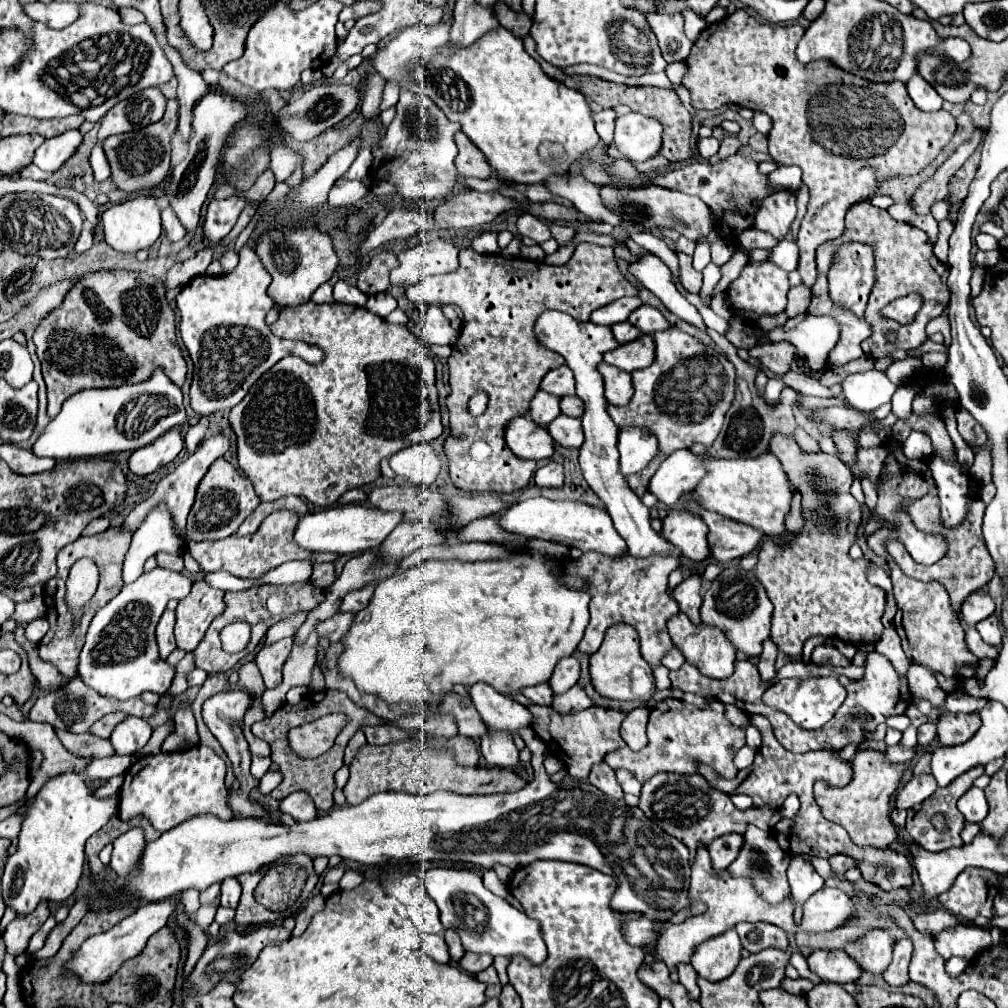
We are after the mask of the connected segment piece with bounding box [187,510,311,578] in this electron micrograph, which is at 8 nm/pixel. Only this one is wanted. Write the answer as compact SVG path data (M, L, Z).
M279 510L279 512L273 512L271 516L267 516L267 520L261 524L261 528L251 536L245 536L245 538L229 536L229 538L217 540L217 542L199 542L199 546L189 544L187 548L191 548L191 556L199 562L203 572L221 572L223 570L223 572L229 572L239 578L257 578L287 560L307 560L309 558L311 552L303 552L303 548L295 548L295 544L291 544L291 532L295 530L297 522L299 522L297 514L293 514L289 510Z

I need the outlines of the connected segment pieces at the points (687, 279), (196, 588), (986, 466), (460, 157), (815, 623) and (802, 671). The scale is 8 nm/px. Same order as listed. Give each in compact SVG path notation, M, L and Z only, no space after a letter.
M675 252L675 254L679 256L679 264L681 264L681 282L683 282L683 286L685 286L689 292L697 294L697 292L701 290L701 282L703 282L701 272L697 272L697 270L693 268L691 256L687 256L687 254L683 254L683 252Z
M197 580L177 606L175 640L177 648L191 652L203 640L209 624L225 610L225 592L209 586L205 580Z
M987 441L982 449L976 453L975 462L969 468L971 478L975 478L979 484L988 484L992 482L992 456L991 442Z
M459 132L455 136L459 154L455 158L455 166L457 172L463 178L489 178L491 176L491 166L487 164L483 152L479 152L479 148L475 148L475 144L471 144L471 140L467 140L467 136L463 136L463 132Z
M775 436L775 440L771 440L771 452L781 460L793 484L793 490L799 490L803 494L803 516L805 516L803 530L791 542L765 540L759 550L757 566L753 568L755 578L765 586L775 606L771 616L771 640L777 644L779 652L787 656L799 656L803 642L813 636L835 638L851 646L865 646L879 642L883 632L881 616L885 612L887 594L883 588L873 586L867 580L867 570L871 566L869 560L851 560L847 556L857 536L857 526L861 522L861 504L849 492L853 482L851 470L831 454L825 452L803 454L797 442L785 436Z
M791 662L785 668L781 668L775 676L775 680L779 678L811 678L811 676L829 676L831 668L829 666L801 666L801 662Z

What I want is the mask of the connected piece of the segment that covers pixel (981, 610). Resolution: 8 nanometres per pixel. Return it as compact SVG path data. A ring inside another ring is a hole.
M973 592L961 604L961 616L963 616L963 622L967 626L975 626L977 622L991 616L993 612L995 612L995 602L993 602L993 598L989 594Z

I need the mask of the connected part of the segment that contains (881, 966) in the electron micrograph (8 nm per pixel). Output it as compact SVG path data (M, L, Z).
M871 932L859 938L857 942L845 946L845 952L853 960L857 960L861 970L873 976L881 976L887 970L891 962L891 950L893 950L893 940L885 932Z

